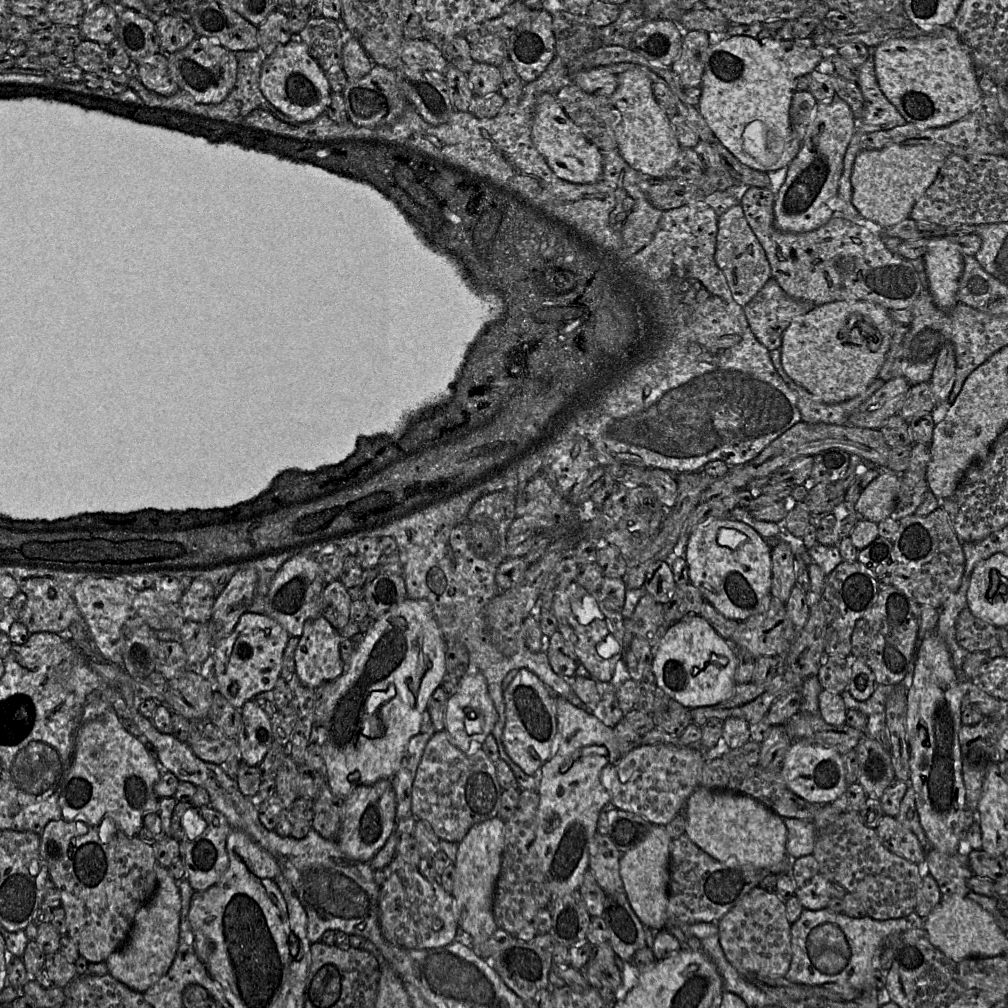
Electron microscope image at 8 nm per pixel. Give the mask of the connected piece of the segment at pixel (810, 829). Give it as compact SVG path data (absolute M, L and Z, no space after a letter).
M783 818L787 828L786 850L792 859L813 853L818 830L812 821Z

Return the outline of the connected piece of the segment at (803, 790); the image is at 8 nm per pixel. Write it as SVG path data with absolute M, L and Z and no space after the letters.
M807 740L792 742L784 756L780 773L789 790L814 805L830 804L848 788L842 755L833 748Z

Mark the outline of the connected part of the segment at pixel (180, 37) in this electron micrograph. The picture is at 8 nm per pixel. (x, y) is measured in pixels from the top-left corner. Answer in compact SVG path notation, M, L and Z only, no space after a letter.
M170 13L162 14L155 24L161 50L167 56L183 49L197 37L190 21Z

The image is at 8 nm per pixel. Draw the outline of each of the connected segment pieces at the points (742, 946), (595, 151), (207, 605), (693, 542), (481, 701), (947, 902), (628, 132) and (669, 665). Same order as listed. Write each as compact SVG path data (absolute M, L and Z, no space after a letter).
M753 888L715 924L726 959L741 975L785 977L792 959L791 924L785 902L775 892Z
M543 93L538 97L532 125L532 139L538 151L559 178L575 184L591 184L601 178L602 150L592 144L567 116L556 95Z
M195 578L179 601L186 621L207 623L210 621L216 595L212 584Z
M733 518L706 520L689 536L684 557L690 582L724 617L743 621L764 610L771 597L771 547L747 524Z
M478 670L468 671L459 678L457 691L449 696L445 713L445 729L451 742L464 753L482 748L486 737L492 733L498 714L488 693L484 676Z
M956 894L942 895L941 901L925 918L924 929L928 933L930 942L954 961L961 961L966 958L1004 955L1007 946L1006 933L999 928L994 917L967 896L960 896Z
M639 69L617 75L618 86L610 96L616 109L615 136L618 151L626 163L644 177L665 178L678 160L681 145L665 113L653 94L653 82Z
M688 614L683 619L675 622L669 627L659 644L653 648L653 662L652 662L652 671L655 675L656 683L658 687L670 698L676 700L683 706L688 709L697 708L697 707L709 707L717 705L727 699L729 699L736 685L734 674L737 666L737 657L735 654L735 645L730 641L724 639L717 631L711 626L711 624L702 616L698 614Z

